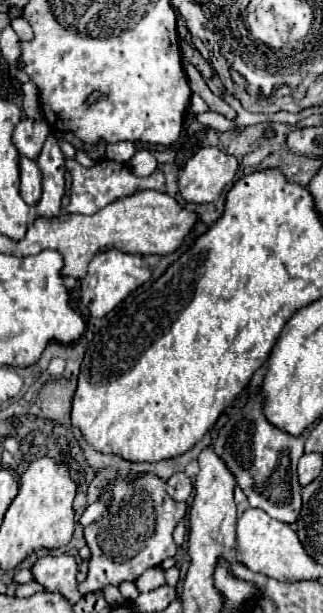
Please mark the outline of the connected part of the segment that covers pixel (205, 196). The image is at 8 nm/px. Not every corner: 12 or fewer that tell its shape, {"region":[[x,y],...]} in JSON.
{"region":[[204,147],[178,179],[182,199],[212,203],[238,161]]}

